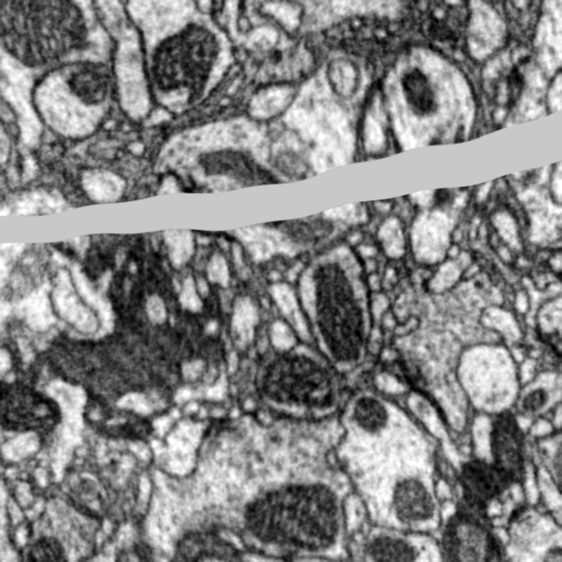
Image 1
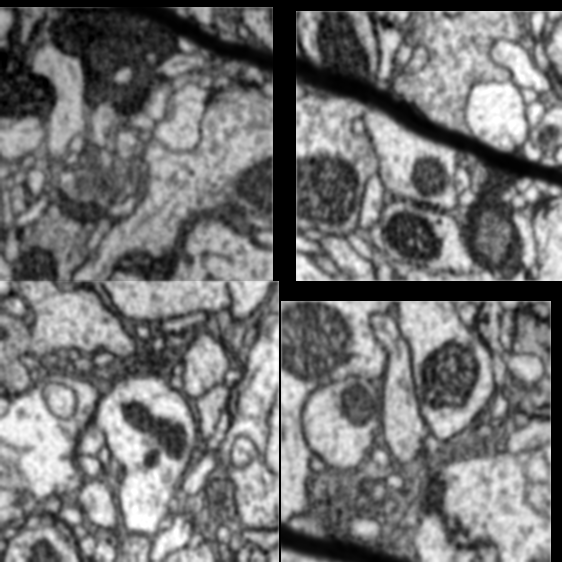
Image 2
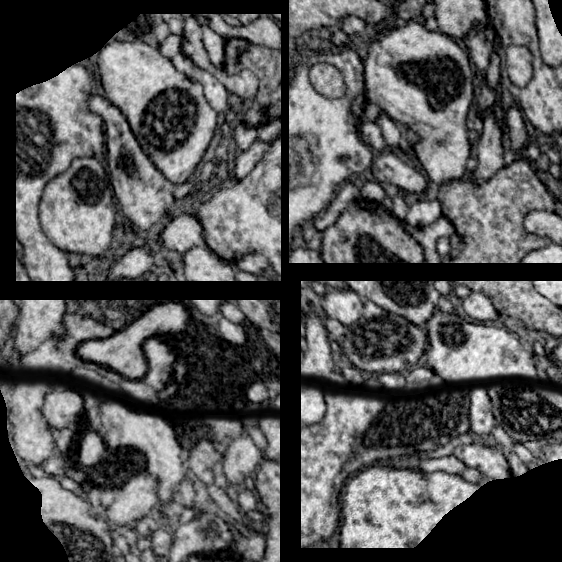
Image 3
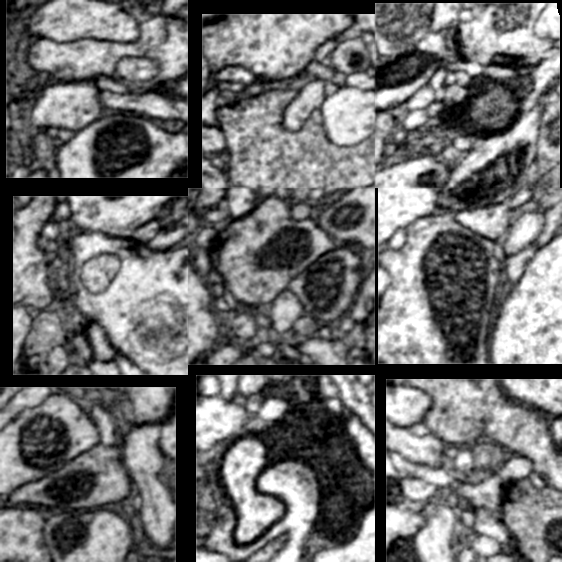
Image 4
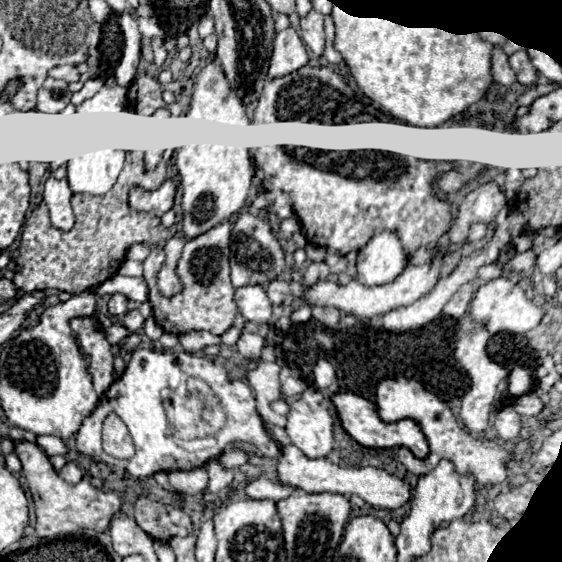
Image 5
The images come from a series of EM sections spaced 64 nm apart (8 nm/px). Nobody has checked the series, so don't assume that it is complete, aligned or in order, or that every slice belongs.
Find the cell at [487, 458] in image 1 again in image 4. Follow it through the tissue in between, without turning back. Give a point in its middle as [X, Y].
[388, 96]

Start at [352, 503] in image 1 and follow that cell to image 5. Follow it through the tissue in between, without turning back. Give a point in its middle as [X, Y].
[288, 54]

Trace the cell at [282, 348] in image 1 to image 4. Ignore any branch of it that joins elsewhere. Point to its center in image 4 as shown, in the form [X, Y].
[286, 308]

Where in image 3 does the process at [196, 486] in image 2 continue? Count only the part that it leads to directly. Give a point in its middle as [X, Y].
[492, 75]

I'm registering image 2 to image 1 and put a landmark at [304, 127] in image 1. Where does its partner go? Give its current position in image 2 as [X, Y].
[15, 438]

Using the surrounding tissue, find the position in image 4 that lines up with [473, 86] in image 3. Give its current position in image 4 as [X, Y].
[138, 118]

